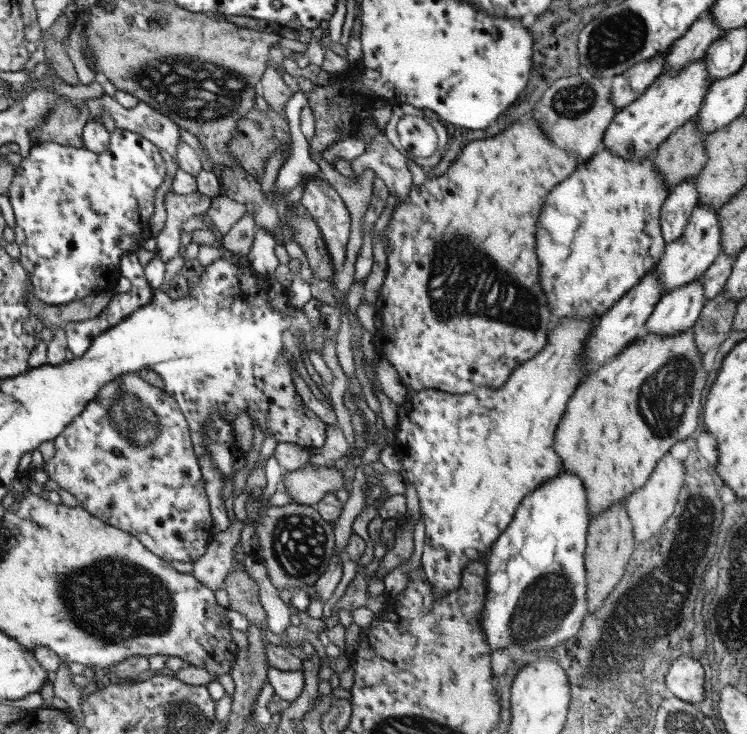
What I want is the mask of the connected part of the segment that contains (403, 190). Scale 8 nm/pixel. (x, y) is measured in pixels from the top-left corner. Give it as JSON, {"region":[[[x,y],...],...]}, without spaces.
{"region":[[[379,132],[369,141],[369,145],[365,145],[365,153],[348,164],[356,176],[360,176],[365,170],[371,170],[394,196],[395,204],[400,204],[407,200],[409,188],[413,185],[406,166],[407,160],[408,157],[399,154],[383,132]]]}

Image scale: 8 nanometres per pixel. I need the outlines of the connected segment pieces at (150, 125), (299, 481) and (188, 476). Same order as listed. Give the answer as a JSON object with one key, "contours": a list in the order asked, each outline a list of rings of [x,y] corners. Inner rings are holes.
{"contours":[[[[104,93],[101,97],[81,100],[87,114],[95,122],[99,122],[101,112],[109,112],[117,129],[126,129],[151,142],[158,151],[167,153],[175,165],[175,148],[179,144],[179,128],[164,114],[149,108],[147,104],[138,101],[133,108],[123,108]]],[[[306,463],[297,470],[282,472],[281,476],[284,489],[297,504],[313,506],[325,494],[343,489],[343,474],[333,467]]],[[[135,372],[122,374],[104,384],[81,414],[52,441],[55,452],[42,469],[89,514],[132,534],[164,561],[192,563],[204,553],[213,535],[204,480],[192,449],[188,424],[163,388],[151,386]]]]}

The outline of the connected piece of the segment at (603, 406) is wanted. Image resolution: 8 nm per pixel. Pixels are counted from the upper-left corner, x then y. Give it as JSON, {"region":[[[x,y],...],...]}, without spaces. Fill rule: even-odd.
{"region":[[[688,328],[688,330],[683,330],[679,334],[653,334],[648,332],[648,334],[639,335],[638,338],[630,341],[619,354],[612,356],[601,368],[591,372],[576,386],[567,401],[559,425],[555,429],[552,447],[559,457],[560,468],[566,470],[566,472],[572,472],[581,481],[585,491],[589,519],[597,516],[600,512],[604,512],[612,504],[624,500],[634,490],[641,488],[652,473],[653,467],[664,457],[669,448],[675,444],[675,441],[683,441],[695,430],[695,427],[697,427],[697,414],[699,414],[699,398],[701,398],[701,390],[703,390],[703,384],[705,384],[705,378],[707,378],[706,374],[703,371],[701,356],[695,348],[692,329]]]}

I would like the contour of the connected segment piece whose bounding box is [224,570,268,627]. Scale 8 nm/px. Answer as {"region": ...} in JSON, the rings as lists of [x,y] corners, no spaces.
{"region":[[[234,570],[224,578],[229,607],[237,611],[248,625],[268,627],[265,612],[260,606],[257,585],[243,570]]]}

